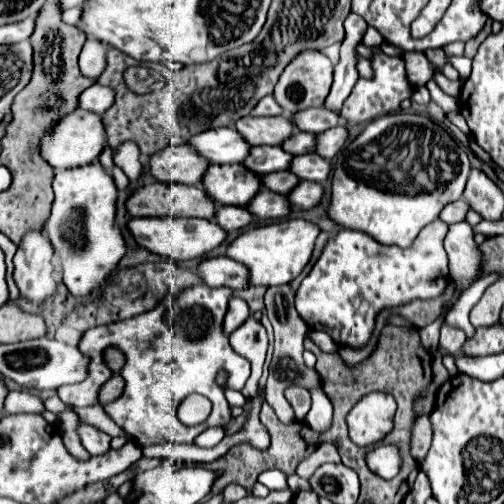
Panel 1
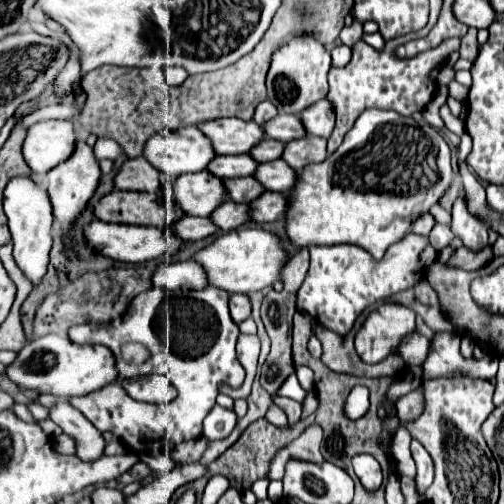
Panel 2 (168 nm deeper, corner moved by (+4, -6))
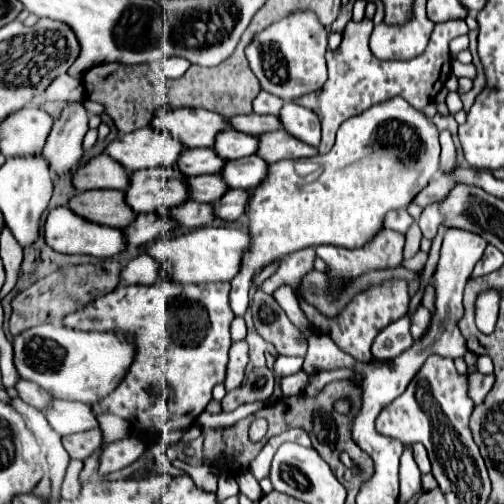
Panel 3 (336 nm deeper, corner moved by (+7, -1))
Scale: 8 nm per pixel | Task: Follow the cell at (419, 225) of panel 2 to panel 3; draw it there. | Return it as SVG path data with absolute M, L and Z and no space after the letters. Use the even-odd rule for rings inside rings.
M404 209L388 211L384 217L384 227L390 227L392 231L398 231L398 233L406 233L412 223L414 223L412 217Z

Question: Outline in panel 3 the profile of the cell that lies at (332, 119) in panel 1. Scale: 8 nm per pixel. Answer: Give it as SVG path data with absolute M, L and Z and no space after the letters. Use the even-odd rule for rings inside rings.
M256 113L230 117L228 125L232 129L240 129L242 133L248 133L248 135L260 135L260 133L266 133L266 131L280 129L278 117L274 117L274 115L256 115Z

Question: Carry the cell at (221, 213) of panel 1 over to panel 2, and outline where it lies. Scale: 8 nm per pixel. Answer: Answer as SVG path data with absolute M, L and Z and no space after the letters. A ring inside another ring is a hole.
M187 216L187 220L183 220L183 222L175 222L173 228L187 242L189 240L203 240L203 238L219 232L219 228L213 224L211 218L193 218L193 216Z

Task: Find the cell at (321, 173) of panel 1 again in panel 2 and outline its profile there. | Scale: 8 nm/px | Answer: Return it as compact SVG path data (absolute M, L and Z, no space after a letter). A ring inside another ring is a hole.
M279 160L279 162L259 164L259 174L255 174L255 178L259 178L259 182L263 182L265 190L275 190L275 192L287 194L297 184L299 172L295 172L295 168L291 168L285 160Z

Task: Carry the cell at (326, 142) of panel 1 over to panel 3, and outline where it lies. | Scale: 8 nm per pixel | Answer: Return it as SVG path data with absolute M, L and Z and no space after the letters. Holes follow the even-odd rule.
M284 129L258 135L256 155L260 159L264 159L266 163L276 163L282 159L314 157L316 153L318 153L318 149L312 149L310 145L304 145L302 141L296 141L294 137L288 137L288 133L284 133Z

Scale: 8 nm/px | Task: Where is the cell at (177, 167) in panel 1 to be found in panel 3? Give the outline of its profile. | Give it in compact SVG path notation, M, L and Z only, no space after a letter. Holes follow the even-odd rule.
M96 155L88 163L80 165L72 175L72 185L76 191L88 189L126 189L128 187L128 171L110 157Z

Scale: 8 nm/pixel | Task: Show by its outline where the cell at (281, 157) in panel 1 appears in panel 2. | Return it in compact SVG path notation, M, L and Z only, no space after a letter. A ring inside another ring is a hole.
M235 154L235 156L217 156L207 170L219 174L219 178L239 178L239 176L253 176L257 166L259 162L251 158L251 154Z

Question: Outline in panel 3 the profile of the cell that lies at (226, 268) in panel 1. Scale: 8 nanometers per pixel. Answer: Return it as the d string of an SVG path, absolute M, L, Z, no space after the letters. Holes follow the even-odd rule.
M146 253L134 257L122 271L120 271L120 285L152 285L160 281L158 277L160 263L156 263Z

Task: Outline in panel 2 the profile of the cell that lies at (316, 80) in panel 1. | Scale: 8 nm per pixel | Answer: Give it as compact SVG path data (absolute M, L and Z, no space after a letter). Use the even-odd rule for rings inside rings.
M311 36L293 38L287 46L279 48L273 54L271 70L267 74L267 92L269 100L275 104L279 112L287 114L301 114L307 106L323 100L329 92L327 86L327 72L331 68L331 54L315 42Z

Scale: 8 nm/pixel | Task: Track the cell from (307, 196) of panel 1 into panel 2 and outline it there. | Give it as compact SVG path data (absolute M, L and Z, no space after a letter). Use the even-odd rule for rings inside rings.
M263 192L263 196L259 196L249 206L251 214L255 214L255 222L273 222L287 214L289 198L279 192Z

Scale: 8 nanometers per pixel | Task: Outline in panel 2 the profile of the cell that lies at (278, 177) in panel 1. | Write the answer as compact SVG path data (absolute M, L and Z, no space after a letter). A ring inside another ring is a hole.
M255 176L227 180L227 198L235 202L253 202L265 192L263 184Z

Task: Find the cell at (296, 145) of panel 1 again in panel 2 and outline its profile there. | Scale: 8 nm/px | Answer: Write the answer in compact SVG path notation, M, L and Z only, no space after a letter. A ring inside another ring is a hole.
M267 138L265 142L259 142L259 146L255 146L255 150L251 150L251 156L257 162L273 162L283 156L283 150L285 150L283 142Z

